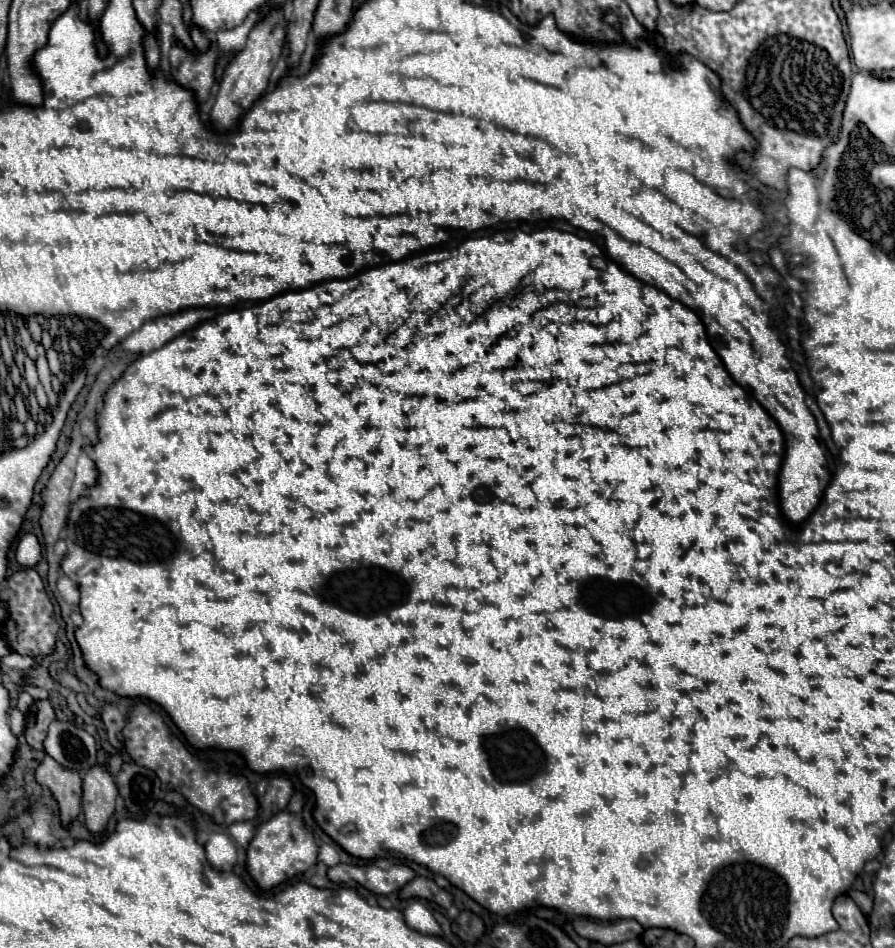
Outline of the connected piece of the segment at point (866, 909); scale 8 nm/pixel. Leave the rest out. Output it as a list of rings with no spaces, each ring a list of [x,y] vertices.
[[[851,889],[848,892],[848,895],[853,898],[864,914],[870,914],[873,908],[873,901],[867,894],[855,889]]]

